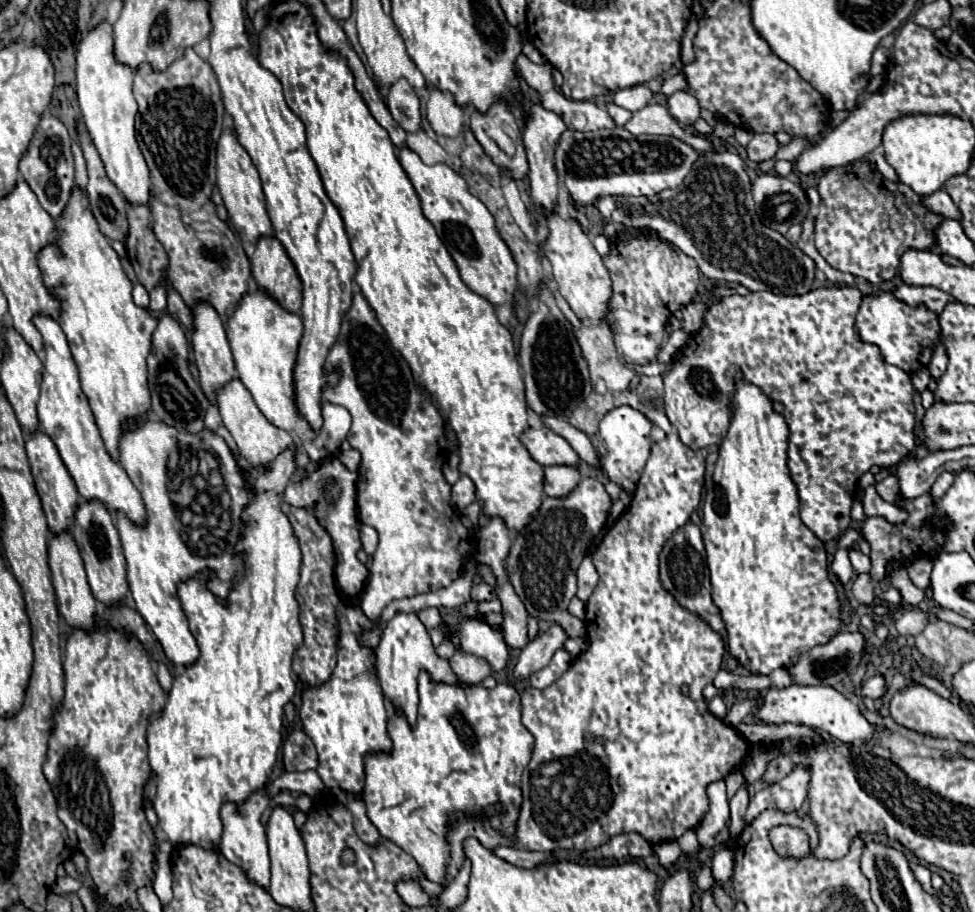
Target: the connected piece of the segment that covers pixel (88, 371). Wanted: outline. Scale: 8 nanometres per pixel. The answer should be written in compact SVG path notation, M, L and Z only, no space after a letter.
M77 188L71 194L69 206L57 220L57 228L61 232L57 246L47 246L39 252L39 268L45 278L45 286L55 292L61 300L61 318L59 324L67 334L71 344L71 354L79 368L81 388L89 398L89 406L95 414L97 428L105 442L105 448L113 460L117 460L117 440L121 440L121 420L129 420L129 416L149 416L149 384L147 384L147 356L153 344L153 332L157 328L157 318L151 316L149 310L139 308L133 298L133 284L125 276L119 256L111 248L109 240L99 232L93 214L89 212L89 200Z

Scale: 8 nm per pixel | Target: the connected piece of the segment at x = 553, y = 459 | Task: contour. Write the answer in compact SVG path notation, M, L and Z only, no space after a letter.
M529 428L523 436L521 442L529 450L529 454L541 464L541 466L561 466L569 464L579 468L581 458L577 452L571 448L571 444L563 438L557 436L551 428Z

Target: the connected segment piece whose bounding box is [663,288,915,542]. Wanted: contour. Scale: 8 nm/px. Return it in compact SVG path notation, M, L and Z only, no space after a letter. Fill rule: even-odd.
M817 288L817 290L811 290L811 292L803 294L803 296L777 296L773 292L749 292L747 296L737 296L735 294L735 296L723 298L719 304L713 304L713 306L708 304L703 328L687 340L681 354L673 360L673 368L667 374L663 374L663 380L665 380L663 400L665 400L667 418L679 430L681 442L685 446L693 448L693 450L707 448L713 442L717 442L715 436L709 434L707 424L709 424L713 412L717 412L717 410L729 410L731 412L733 410L733 388L735 388L735 374L737 372L743 374L743 380L747 384L759 386L765 392L765 396L769 396L769 400L779 400L783 404L783 416L785 416L785 422L789 426L787 466L789 466L791 478L793 478L793 482L797 484L797 490L799 490L799 502L801 502L799 514L801 514L803 524L823 542L837 540L849 528L849 524L851 524L851 506L853 506L853 498L855 498L855 492L857 492L859 478L865 472L869 472L871 466L881 466L881 468L891 470L897 464L901 464L915 450L915 406L913 406L911 378L901 368L885 364L885 360L883 360L877 346L865 344L865 342L861 342L857 338L857 334L853 330L853 324L855 324L855 314L859 310L859 304L861 304L861 292L857 288Z

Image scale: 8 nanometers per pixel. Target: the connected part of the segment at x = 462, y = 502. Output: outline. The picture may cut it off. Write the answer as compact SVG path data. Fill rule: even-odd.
M461 476L451 490L451 502L457 508L467 508L475 500L475 486L467 476Z

